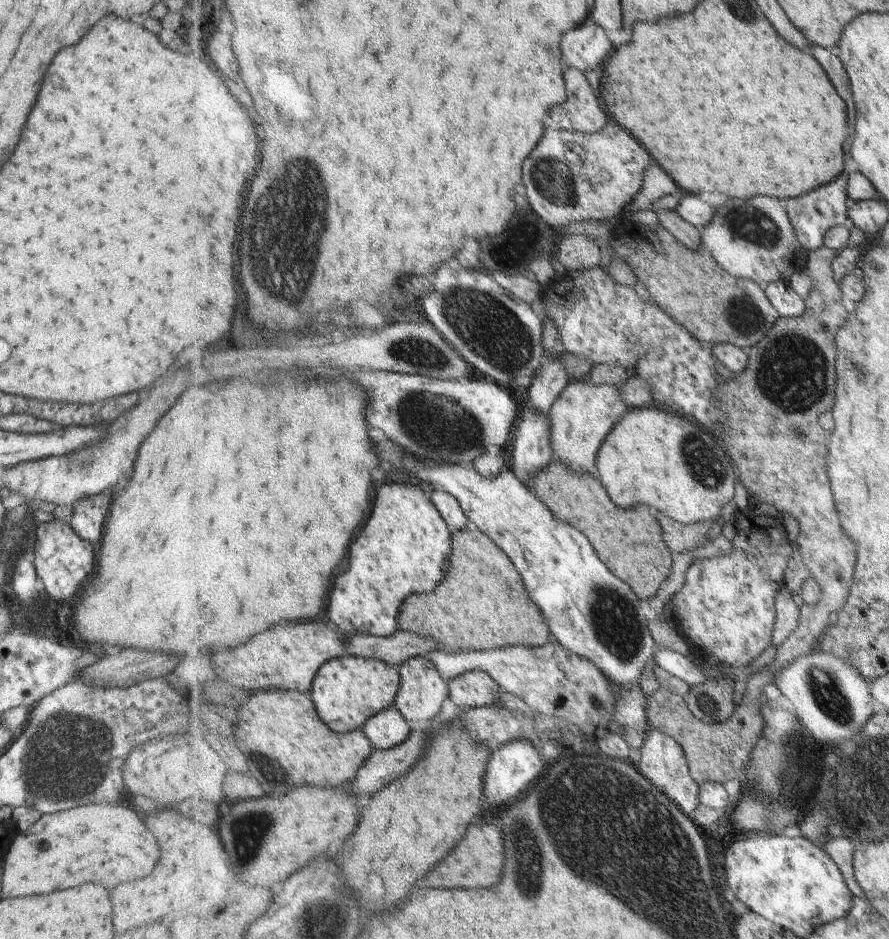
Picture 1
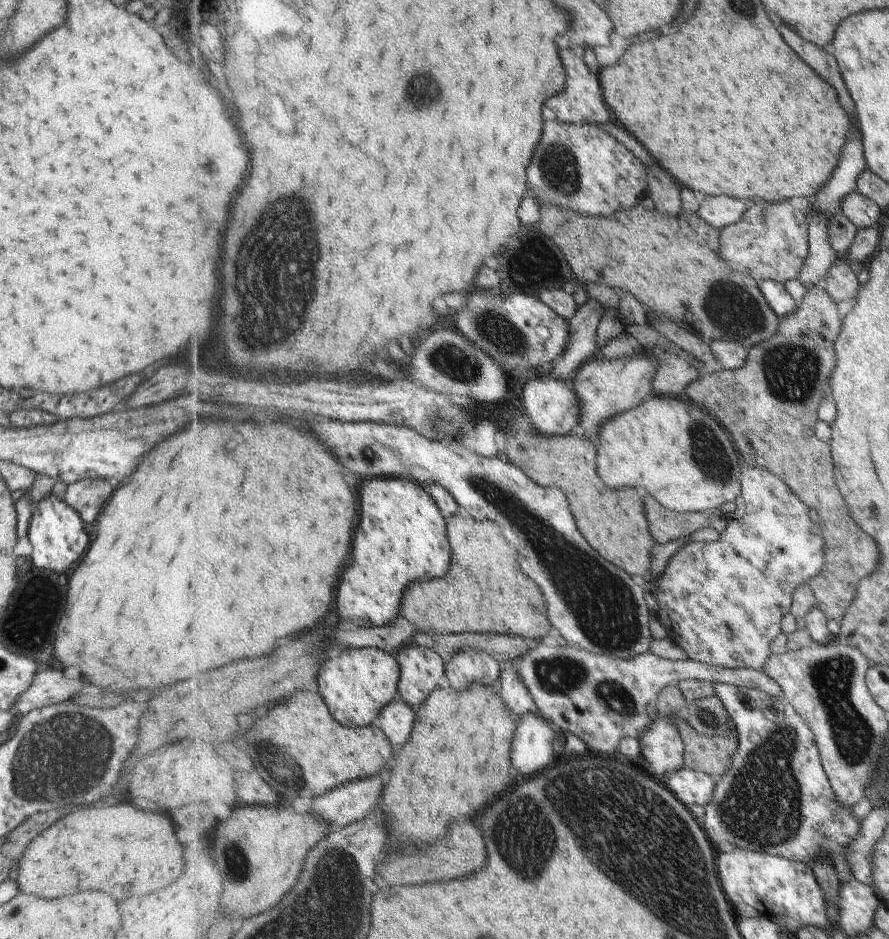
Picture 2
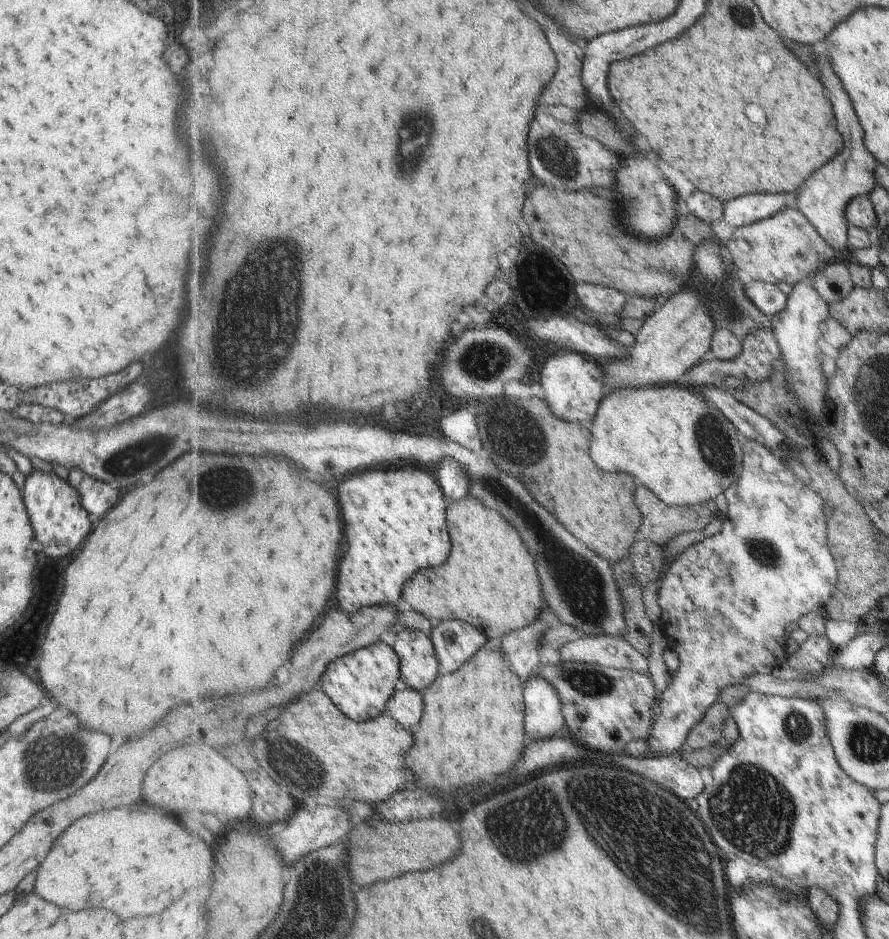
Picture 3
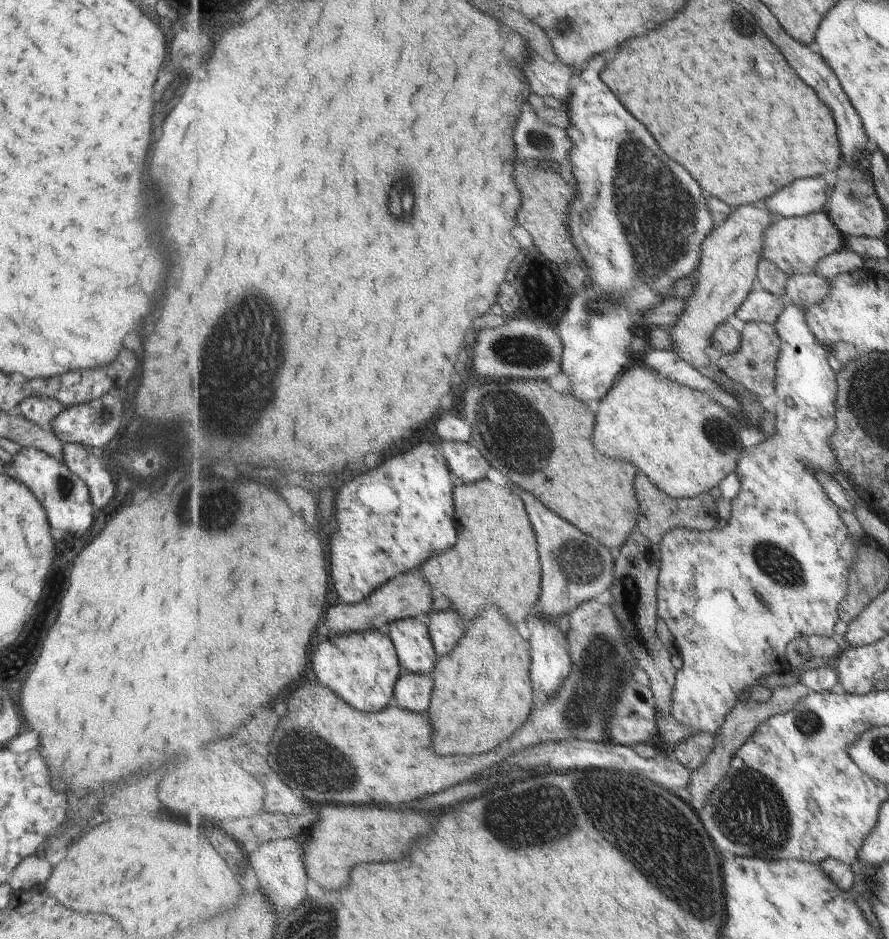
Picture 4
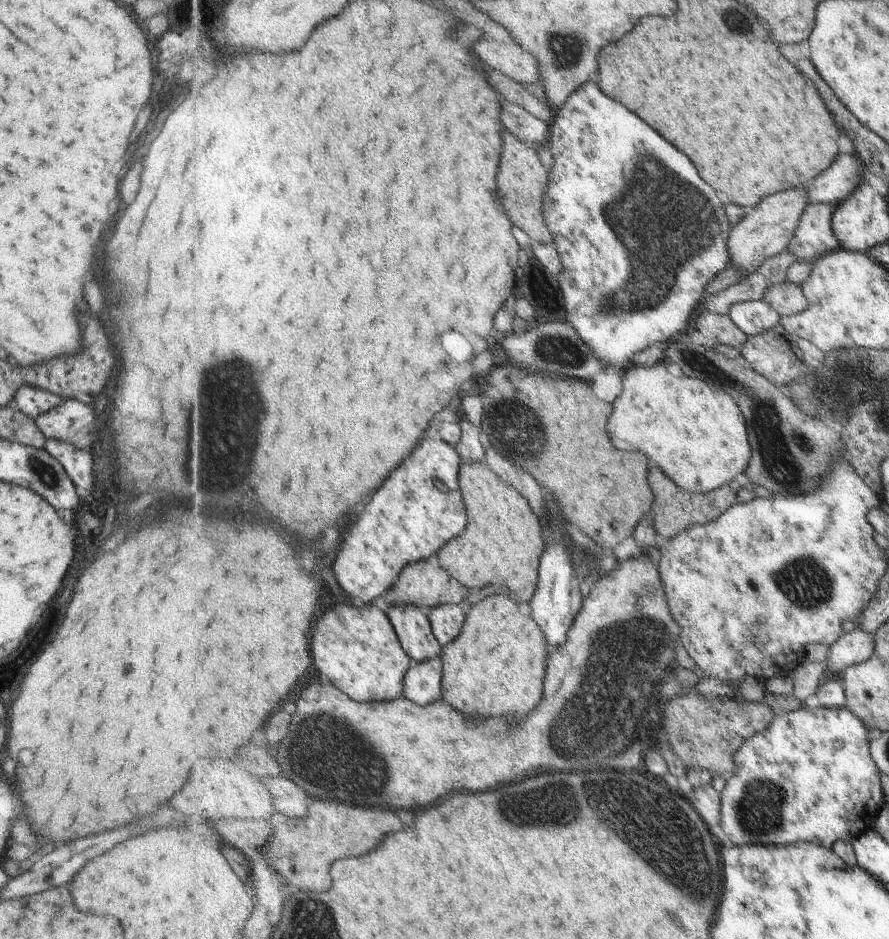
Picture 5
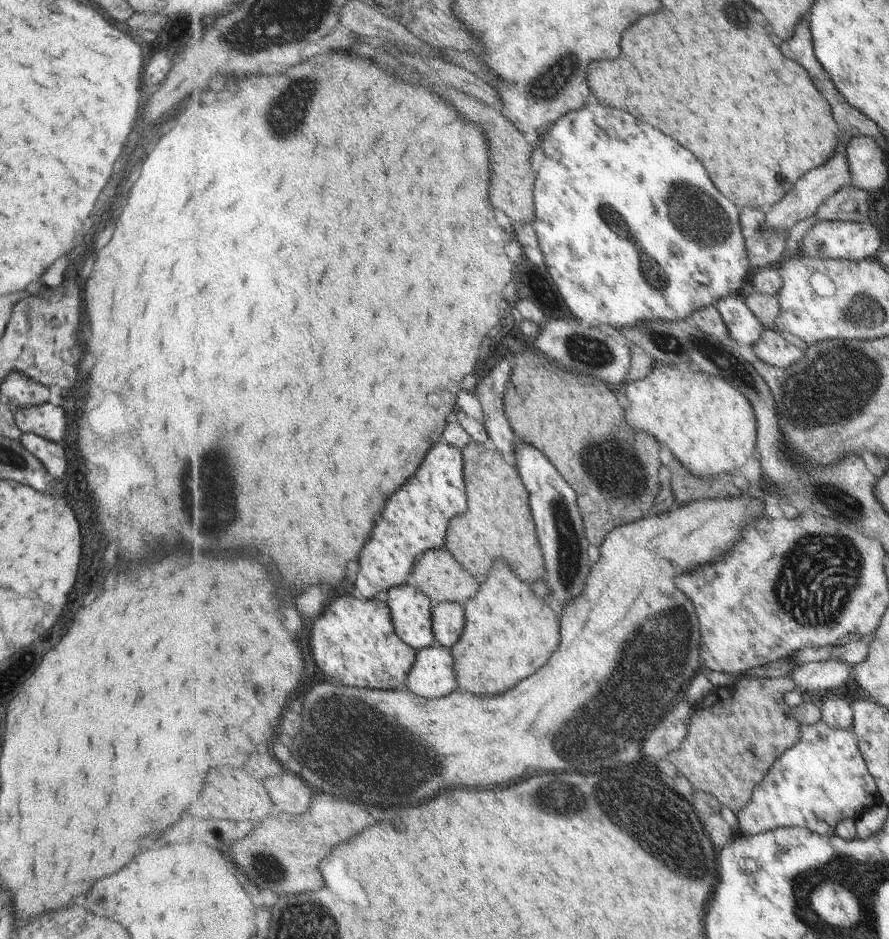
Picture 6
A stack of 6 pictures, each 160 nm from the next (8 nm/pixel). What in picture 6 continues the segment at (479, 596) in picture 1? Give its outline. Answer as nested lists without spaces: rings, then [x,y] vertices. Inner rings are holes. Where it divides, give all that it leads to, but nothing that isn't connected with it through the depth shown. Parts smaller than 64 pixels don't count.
[[[475,439],[462,449],[465,461],[466,487],[468,492],[469,510],[467,516],[459,516],[455,524],[451,524],[451,532],[447,534],[447,548],[452,555],[463,562],[481,582],[487,578],[493,562],[499,558],[513,564],[517,574],[523,580],[535,582],[547,578],[546,556],[538,535],[538,525],[534,519],[534,512],[530,507],[530,489],[526,487],[517,465],[505,458],[505,455],[490,444],[481,444]]]

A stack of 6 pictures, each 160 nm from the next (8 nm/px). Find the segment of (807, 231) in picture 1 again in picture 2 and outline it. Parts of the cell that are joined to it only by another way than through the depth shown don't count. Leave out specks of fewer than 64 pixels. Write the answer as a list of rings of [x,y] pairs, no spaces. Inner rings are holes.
[[[857,132],[849,134],[849,142],[842,148],[842,158],[830,181],[816,194],[809,209],[827,213],[830,218],[841,212],[842,200],[856,191],[857,175],[863,170],[863,154]]]

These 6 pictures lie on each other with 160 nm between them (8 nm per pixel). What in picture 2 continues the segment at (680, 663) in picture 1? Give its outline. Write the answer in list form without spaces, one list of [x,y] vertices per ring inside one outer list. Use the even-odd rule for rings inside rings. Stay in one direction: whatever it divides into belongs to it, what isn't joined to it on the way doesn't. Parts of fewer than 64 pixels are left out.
[[[713,683],[719,698],[729,711],[732,725],[739,731],[739,756],[729,772],[717,779],[714,797],[705,809],[704,826],[715,844],[729,842],[735,848],[799,861],[813,867],[824,851],[834,857],[840,880],[854,879],[854,868],[846,855],[848,847],[859,834],[862,824],[853,815],[853,807],[842,805],[831,786],[830,777],[822,763],[821,749],[807,721],[788,702],[759,689],[748,689],[739,685]]]

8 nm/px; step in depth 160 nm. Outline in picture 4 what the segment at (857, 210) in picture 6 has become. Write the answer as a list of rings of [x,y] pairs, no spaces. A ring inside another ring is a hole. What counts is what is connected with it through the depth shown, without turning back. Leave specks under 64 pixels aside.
[[[819,211],[808,215],[781,217],[771,224],[764,238],[763,258],[774,262],[790,278],[816,272],[821,260],[845,246],[845,236],[828,211]]]

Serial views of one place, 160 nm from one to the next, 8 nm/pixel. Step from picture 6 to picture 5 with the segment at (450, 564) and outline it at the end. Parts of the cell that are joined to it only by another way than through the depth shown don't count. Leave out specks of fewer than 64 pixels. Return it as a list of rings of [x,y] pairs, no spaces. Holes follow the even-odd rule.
[[[431,559],[422,560],[418,563],[411,563],[402,570],[400,579],[391,592],[387,594],[379,603],[383,606],[393,603],[411,603],[415,606],[420,606],[424,610],[431,610],[433,607],[448,605],[448,604],[463,604],[465,601],[465,588],[460,580],[454,579],[438,562]]]

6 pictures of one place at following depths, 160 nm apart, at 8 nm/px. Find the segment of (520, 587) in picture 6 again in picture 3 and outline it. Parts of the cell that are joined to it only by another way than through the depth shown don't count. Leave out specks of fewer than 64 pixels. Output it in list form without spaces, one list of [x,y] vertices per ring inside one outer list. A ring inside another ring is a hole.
[[[483,646],[474,658],[452,673],[443,673],[424,693],[425,714],[417,732],[417,744],[408,752],[407,764],[425,786],[439,788],[445,796],[469,794],[481,784],[497,778],[503,782],[523,756],[528,743],[526,732],[525,682],[512,669],[512,662],[501,647]]]

